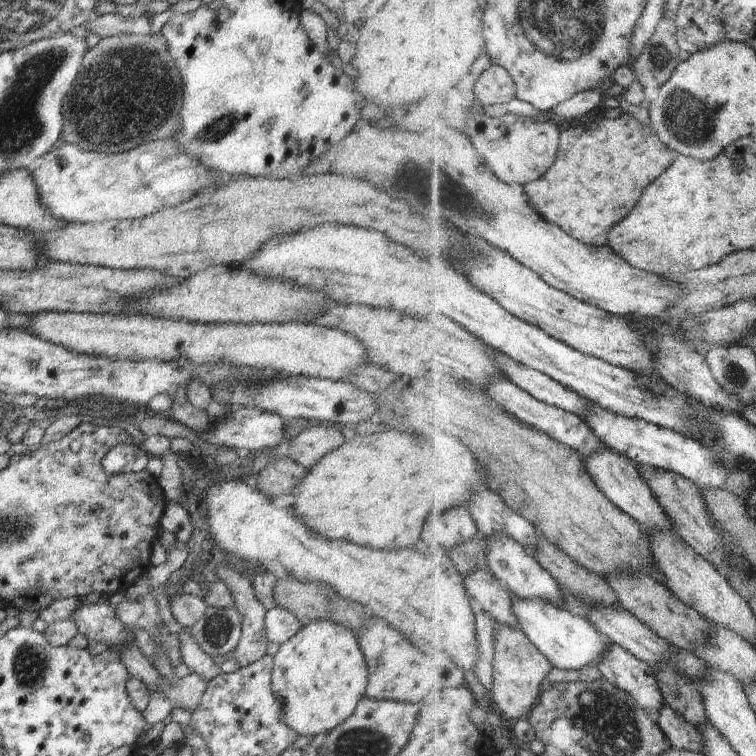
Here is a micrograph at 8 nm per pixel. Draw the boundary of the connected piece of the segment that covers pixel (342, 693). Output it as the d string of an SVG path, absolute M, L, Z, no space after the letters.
M322 619L302 626L280 649L271 671L271 690L282 703L281 718L298 737L315 737L343 724L364 697L369 671L356 636L337 623Z

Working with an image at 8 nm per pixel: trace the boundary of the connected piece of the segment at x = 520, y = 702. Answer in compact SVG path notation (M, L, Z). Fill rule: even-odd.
M501 625L498 629L495 652L495 688L488 696L489 704L504 713L510 722L527 719L544 696L543 683L549 679L555 666L526 633L511 625Z

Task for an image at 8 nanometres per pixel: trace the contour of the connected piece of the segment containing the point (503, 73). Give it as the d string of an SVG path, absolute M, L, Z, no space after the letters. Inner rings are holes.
M493 65L480 78L480 82L477 82L475 94L484 106L508 103L517 98L517 85L508 70L502 66Z

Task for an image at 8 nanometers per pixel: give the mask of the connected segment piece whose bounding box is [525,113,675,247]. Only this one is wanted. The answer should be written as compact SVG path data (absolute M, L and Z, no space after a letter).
M624 113L623 116L615 120L610 120L610 118L600 118L600 120L592 120L588 124L584 125L581 123L573 123L572 127L568 130L562 132L562 144L559 153L559 159L556 165L537 182L528 184L525 186L528 196L532 196L532 204L536 206L538 212L544 212L544 216L548 216L548 220L552 220L554 224L560 224L560 228L564 228L566 232L572 232L572 236L576 236L578 240L584 240L588 245L594 245L596 247L604 247L610 244L610 230L619 224L622 220L625 220L629 215L631 215L632 210L635 210L643 199L643 195L649 187L660 176L663 176L675 163L675 152L672 152L668 146L663 144L663 141L656 135L654 128L651 126L642 126L636 118L632 115Z

